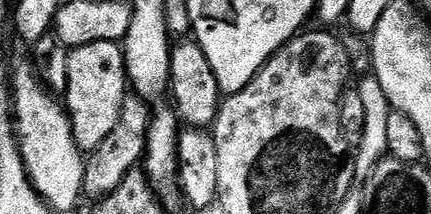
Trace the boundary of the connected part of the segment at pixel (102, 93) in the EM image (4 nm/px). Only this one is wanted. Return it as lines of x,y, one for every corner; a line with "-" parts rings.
93,41
93,45
81,45
68,50
69,77
65,92
65,110
69,120
69,135
83,153
90,153
113,133
121,117
121,105
129,94
127,62
119,43

